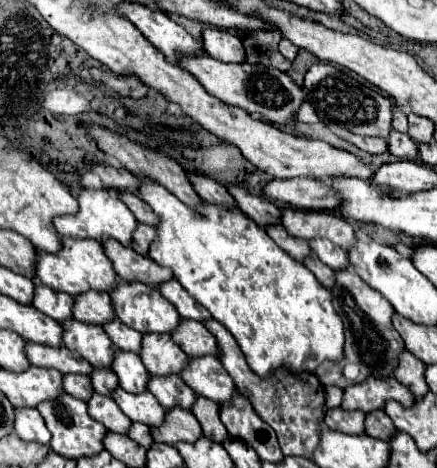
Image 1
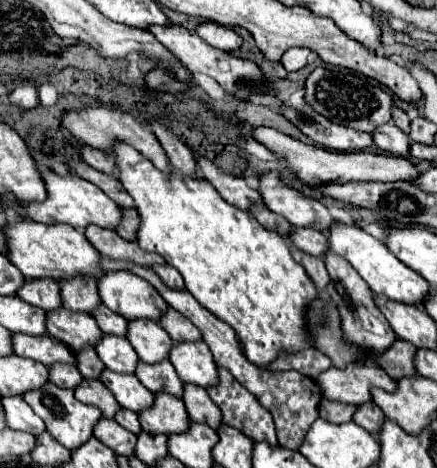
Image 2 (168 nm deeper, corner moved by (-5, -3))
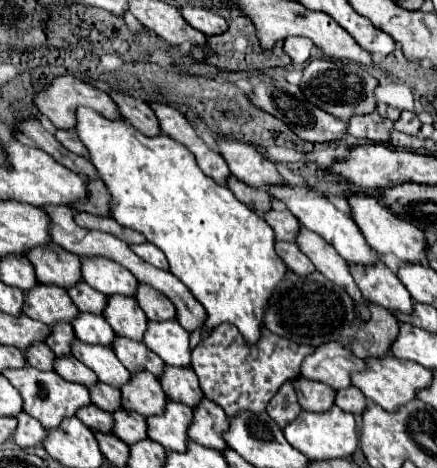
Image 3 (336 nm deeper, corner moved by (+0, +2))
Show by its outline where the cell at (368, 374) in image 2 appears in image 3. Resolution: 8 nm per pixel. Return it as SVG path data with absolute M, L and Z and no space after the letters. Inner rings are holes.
M338 342L322 344L302 362L302 376L314 382L328 384L334 390L352 386L352 374L366 370L366 362L350 358L352 352Z

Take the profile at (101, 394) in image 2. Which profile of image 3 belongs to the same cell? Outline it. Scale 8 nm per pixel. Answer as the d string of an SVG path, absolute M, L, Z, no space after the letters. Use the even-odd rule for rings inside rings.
M74 356L56 358L56 374L60 374L64 380L78 382L86 388L98 384L98 378L94 376L94 372L88 366L84 366L80 360L76 360Z

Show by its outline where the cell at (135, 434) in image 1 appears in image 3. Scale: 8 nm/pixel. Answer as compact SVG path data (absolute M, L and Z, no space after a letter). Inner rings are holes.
M98 382L96 386L90 388L90 398L92 398L92 404L96 404L98 408L102 408L110 414L114 414L114 412L118 412L118 408L122 408L120 390L106 386L102 382Z

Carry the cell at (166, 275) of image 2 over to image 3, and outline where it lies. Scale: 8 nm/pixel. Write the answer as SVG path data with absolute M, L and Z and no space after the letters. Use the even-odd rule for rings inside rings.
M146 242L146 244L138 244L138 246L130 246L134 250L134 254L138 254L142 260L154 264L160 270L168 270L168 260L164 256L164 252L160 248L156 248L154 244Z

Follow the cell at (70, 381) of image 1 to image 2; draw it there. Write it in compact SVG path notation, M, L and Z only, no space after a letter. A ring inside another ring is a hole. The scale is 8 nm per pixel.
M53 363L53 365L49 365L49 381L55 383L57 387L75 389L75 385L79 385L79 381L81 381L81 373L75 369L75 365Z

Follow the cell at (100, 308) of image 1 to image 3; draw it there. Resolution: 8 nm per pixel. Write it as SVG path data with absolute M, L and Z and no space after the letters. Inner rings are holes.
M58 244L34 248L34 252L28 252L26 256L36 270L38 282L42 282L42 284L68 290L82 280L80 258L66 252Z

